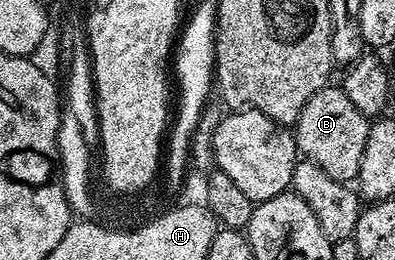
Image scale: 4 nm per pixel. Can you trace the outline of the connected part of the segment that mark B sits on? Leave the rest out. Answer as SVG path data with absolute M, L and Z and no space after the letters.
M340 85L325 86L319 92L315 92L315 96L311 96L311 100L307 100L307 104L301 110L301 115L297 117L295 137L300 157L319 164L319 168L323 168L323 172L327 172L327 176L346 184L352 183L359 172L359 160L363 160L363 148L367 144L369 123L370 119L365 118L363 112L359 112L359 108L355 108L355 104L351 104L351 100L347 100Z

